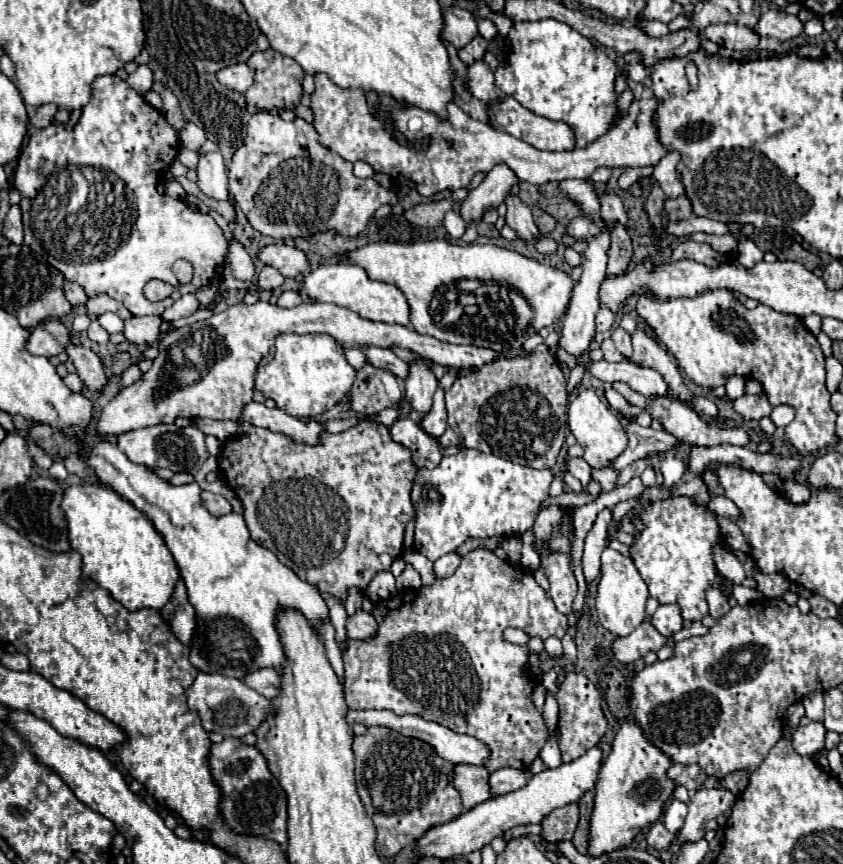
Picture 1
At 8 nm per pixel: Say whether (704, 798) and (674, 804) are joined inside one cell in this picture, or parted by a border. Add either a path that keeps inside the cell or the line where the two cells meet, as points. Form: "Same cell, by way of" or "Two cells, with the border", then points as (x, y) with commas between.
Two cells, with the border (674, 835), (685, 824), (685, 817), (687, 817), (688, 813), (688, 804)

